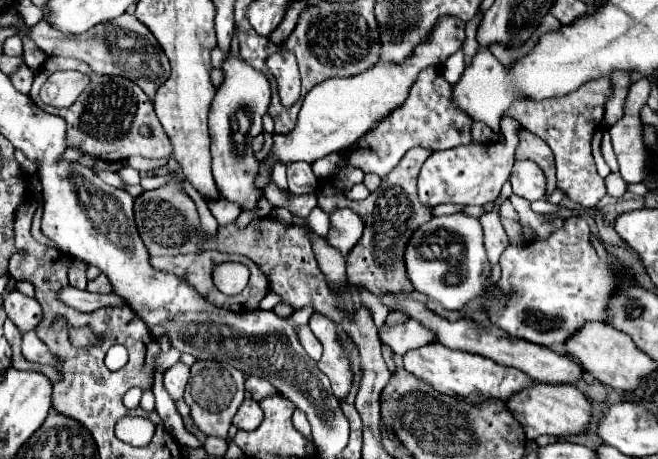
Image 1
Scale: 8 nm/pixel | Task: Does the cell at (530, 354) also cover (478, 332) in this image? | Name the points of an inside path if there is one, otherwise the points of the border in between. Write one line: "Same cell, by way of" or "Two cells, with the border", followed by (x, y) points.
Same cell, by way of (503, 348)

